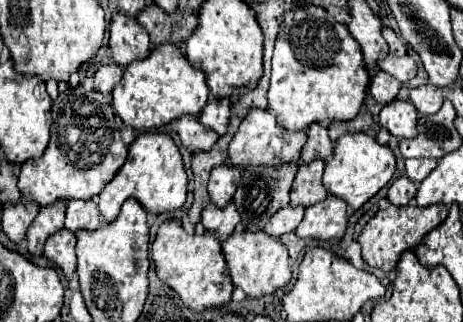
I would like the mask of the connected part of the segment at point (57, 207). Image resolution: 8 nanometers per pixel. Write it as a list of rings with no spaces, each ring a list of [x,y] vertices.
[[[55,200],[49,206],[41,206],[39,214],[35,216],[35,220],[31,222],[31,226],[27,228],[27,248],[33,256],[39,256],[45,244],[45,238],[49,234],[53,234],[53,230],[61,230],[63,228],[63,218],[65,218],[65,200]]]

